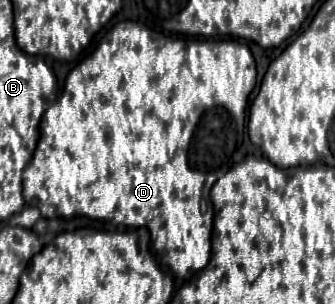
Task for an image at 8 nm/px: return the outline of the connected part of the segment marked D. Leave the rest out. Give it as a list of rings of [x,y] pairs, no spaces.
[[[119,21],[115,23],[95,45],[95,49],[77,63],[67,79],[63,93],[59,99],[43,113],[39,123],[39,141],[33,151],[33,159],[23,169],[23,199],[27,205],[37,207],[43,217],[57,217],[57,207],[61,217],[73,217],[73,215],[87,215],[91,219],[105,219],[115,225],[123,227],[147,227],[151,233],[153,247],[161,259],[163,265],[167,265],[179,279],[187,281],[193,277],[193,273],[201,271],[209,259],[211,259],[211,225],[213,225],[213,205],[209,201],[209,191],[213,183],[225,175],[237,161],[235,153],[239,151],[245,135],[245,107],[249,93],[255,87],[255,59],[251,57],[251,51],[241,41],[215,41],[215,39],[191,39],[191,37],[177,37],[167,33],[157,33],[137,21]]]

